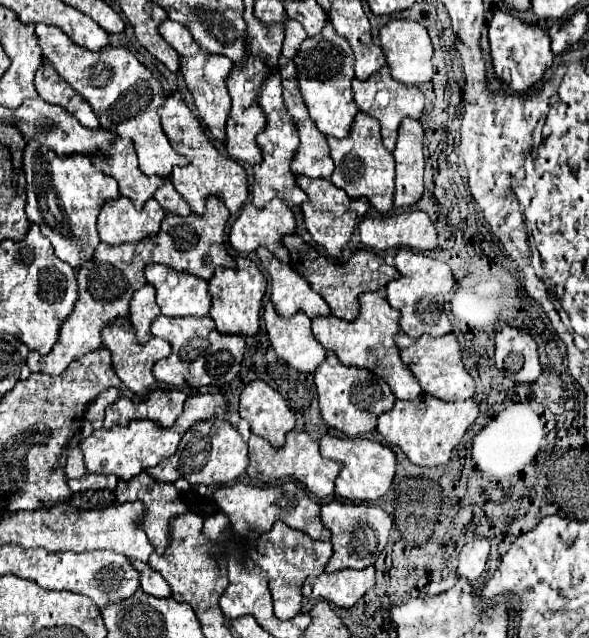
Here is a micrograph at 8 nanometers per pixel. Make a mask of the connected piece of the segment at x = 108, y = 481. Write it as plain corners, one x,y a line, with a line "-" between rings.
85,473
81,479
69,479
69,487
73,493
77,491
89,491
89,489
113,489
117,485
115,475
97,475
97,473

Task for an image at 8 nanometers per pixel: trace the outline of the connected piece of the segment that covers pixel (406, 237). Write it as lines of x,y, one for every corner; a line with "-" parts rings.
423,211
385,215
379,219
365,217
359,223
359,233
363,245
375,251
387,251
393,247
409,247
417,251
437,249
435,225

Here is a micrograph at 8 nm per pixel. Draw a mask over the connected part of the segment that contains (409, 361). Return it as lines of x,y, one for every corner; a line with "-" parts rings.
399,333
395,337
395,343
399,347
401,359
413,371
413,375
419,379
425,393
429,393
437,399
443,399
443,401
465,401
465,399
473,397
475,383
473,383
473,377
463,367
461,347
453,333
443,335
443,337
419,337
419,341
407,337
405,333

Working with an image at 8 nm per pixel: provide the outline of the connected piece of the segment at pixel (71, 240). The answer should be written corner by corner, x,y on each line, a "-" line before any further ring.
25,149
23,153
23,173
27,177
27,217
31,223
39,225
41,233
51,241
55,255
69,263
73,269
79,269
83,263
93,259
93,253
99,245
99,233
97,233
97,217
101,207
119,197
119,189
111,177
99,173
87,157
59,157
51,149

